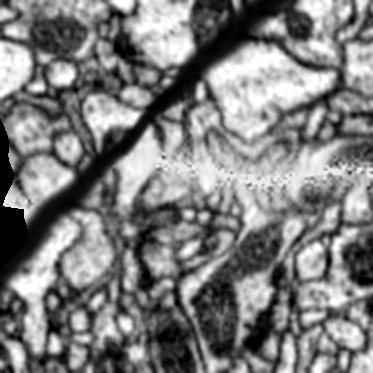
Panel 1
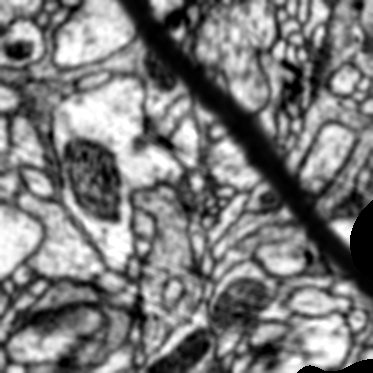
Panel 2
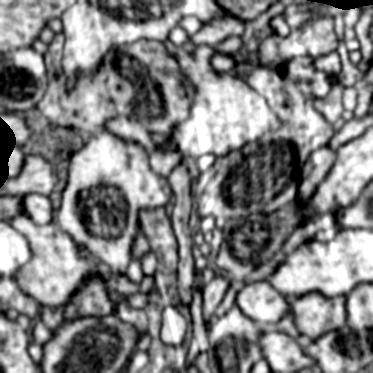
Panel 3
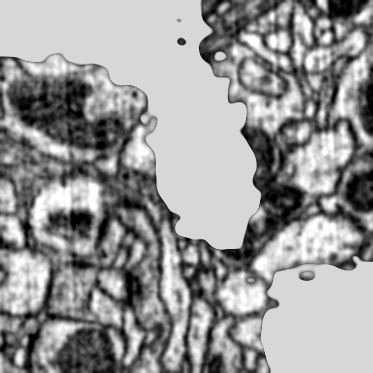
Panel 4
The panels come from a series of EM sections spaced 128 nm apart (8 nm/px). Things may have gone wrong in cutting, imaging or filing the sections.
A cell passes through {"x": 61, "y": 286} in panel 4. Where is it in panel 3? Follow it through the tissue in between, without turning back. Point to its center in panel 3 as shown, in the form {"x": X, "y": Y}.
{"x": 93, "y": 301}

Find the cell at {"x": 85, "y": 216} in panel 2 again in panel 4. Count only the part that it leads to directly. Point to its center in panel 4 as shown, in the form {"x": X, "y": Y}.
{"x": 67, "y": 215}

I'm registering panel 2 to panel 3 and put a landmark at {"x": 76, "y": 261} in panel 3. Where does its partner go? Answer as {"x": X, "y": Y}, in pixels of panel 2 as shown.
{"x": 73, "y": 233}

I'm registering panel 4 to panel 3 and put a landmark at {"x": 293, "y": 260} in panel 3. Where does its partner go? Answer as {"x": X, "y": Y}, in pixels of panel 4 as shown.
{"x": 282, "y": 245}

